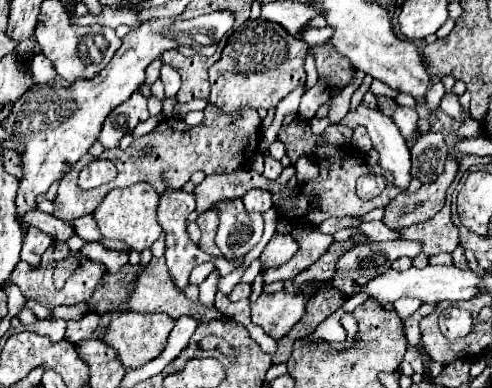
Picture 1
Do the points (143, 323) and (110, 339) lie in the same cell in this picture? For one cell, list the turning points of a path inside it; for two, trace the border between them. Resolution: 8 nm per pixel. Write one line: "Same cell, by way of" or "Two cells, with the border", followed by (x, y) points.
Same cell, by way of (124, 328)

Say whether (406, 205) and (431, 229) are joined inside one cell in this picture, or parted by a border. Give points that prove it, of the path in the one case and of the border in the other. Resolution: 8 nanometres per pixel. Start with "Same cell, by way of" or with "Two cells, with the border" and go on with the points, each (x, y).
Two cells, with the border (398, 231), (399, 229), (429, 220), (443, 208), (447, 191), (457, 175), (459, 161)

